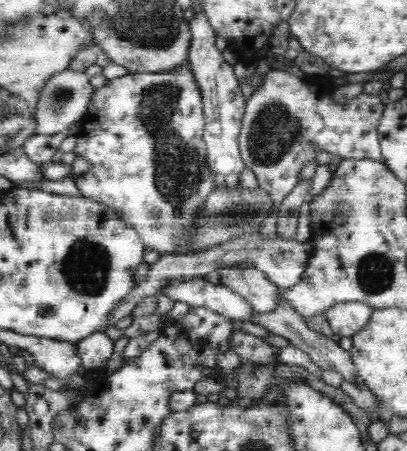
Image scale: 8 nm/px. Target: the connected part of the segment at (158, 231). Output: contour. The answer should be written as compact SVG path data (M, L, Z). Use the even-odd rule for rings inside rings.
M183 65L182 68L175 69L174 72L167 73L127 73L124 76L108 80L107 84L100 88L94 88L87 114L83 116L77 129L76 145L79 156L89 160L93 168L77 180L77 187L83 197L91 198L105 206L113 207L127 225L135 228L140 235L143 245L152 251L157 251L159 255L179 255L187 253L192 248L192 227L196 226L196 212L203 207L207 196L214 190L214 174L211 172L207 162L208 152L202 134L206 125L205 113L203 110L203 97L199 92L199 85L191 70L190 65Z

